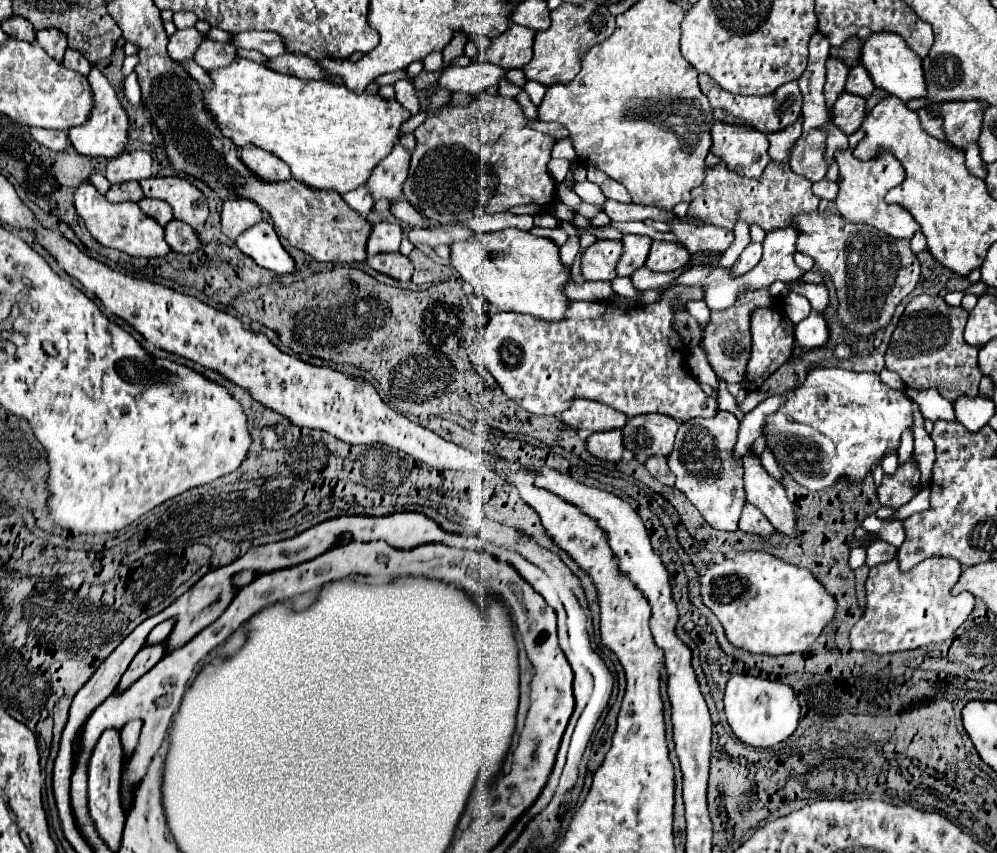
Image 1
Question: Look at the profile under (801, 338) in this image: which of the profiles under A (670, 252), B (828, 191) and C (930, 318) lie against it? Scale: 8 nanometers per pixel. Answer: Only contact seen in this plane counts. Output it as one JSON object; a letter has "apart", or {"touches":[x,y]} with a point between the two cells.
{"A":"apart","B":"apart","C":"apart"}

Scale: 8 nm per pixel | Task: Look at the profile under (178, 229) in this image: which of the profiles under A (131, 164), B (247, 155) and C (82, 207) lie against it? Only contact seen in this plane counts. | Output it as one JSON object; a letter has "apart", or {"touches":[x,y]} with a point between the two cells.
{"A":"apart","B":"apart","C":{"touches":[166,240]}}

